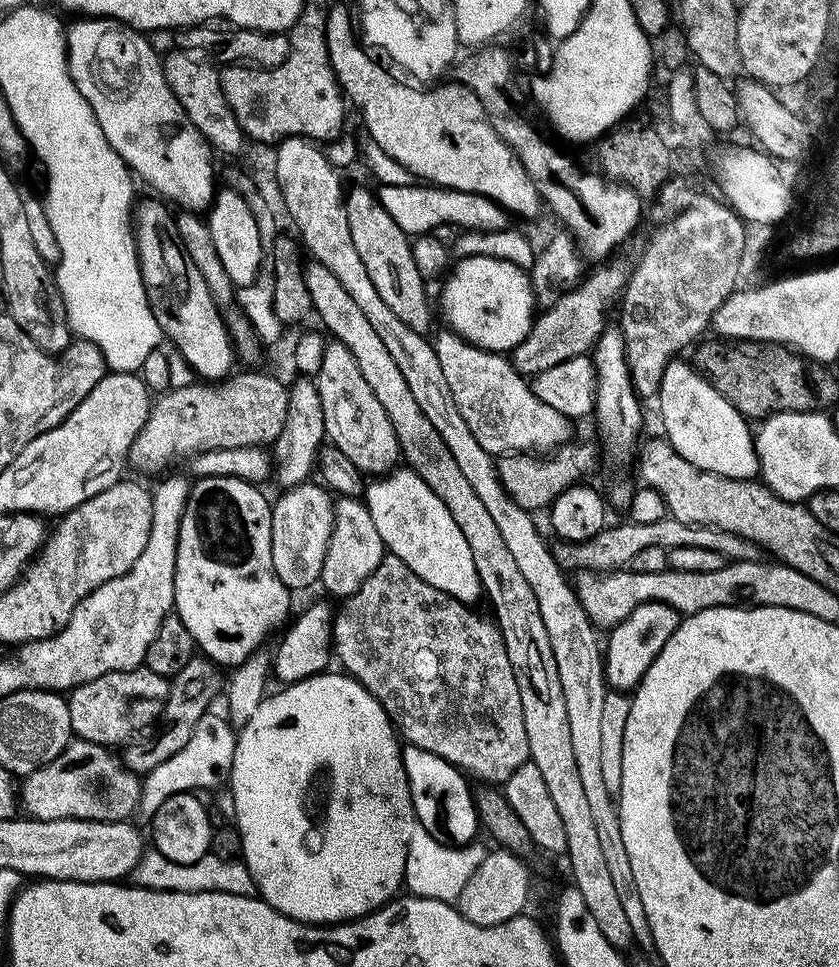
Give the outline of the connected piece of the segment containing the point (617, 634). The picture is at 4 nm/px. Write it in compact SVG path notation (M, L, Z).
M646 602L611 629L607 633L608 642L606 638L606 647L602 652L607 687L625 694L631 693L646 674L646 670L650 670L654 658L658 658L662 646L670 642L670 634L674 634L681 619L680 613L662 602Z

